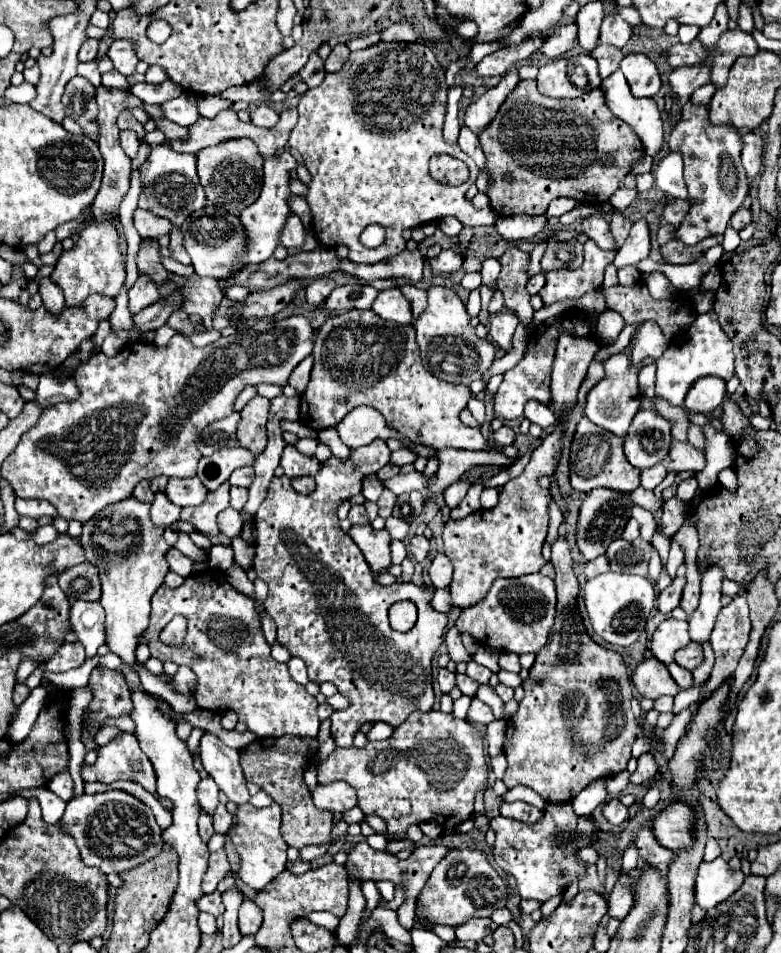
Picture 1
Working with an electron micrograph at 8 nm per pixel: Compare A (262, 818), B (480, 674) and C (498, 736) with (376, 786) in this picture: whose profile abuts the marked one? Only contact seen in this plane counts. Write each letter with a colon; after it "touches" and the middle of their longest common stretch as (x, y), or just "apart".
A: apart
B: apart
C: touches (484, 742)

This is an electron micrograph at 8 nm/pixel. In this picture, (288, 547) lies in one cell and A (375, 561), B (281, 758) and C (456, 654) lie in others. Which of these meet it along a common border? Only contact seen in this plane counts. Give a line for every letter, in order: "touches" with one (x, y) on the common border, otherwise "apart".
A: touches (361, 552)
B: touches (330, 726)
C: touches (444, 634)

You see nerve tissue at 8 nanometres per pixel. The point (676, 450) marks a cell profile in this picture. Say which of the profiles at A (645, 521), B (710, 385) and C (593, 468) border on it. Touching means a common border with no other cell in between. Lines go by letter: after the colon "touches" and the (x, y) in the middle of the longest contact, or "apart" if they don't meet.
A: apart
B: apart
C: apart

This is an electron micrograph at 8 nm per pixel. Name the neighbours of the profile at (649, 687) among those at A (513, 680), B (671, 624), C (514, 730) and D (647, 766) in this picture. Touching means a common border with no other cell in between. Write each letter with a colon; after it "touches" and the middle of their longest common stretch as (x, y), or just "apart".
A: apart
B: touches (659, 660)
C: touches (631, 682)
D: apart

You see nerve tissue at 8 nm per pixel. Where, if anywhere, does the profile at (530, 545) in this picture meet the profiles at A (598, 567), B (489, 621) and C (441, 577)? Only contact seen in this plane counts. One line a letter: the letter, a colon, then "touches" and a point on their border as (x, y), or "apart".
A: apart
B: touches (494, 582)
C: touches (452, 565)

